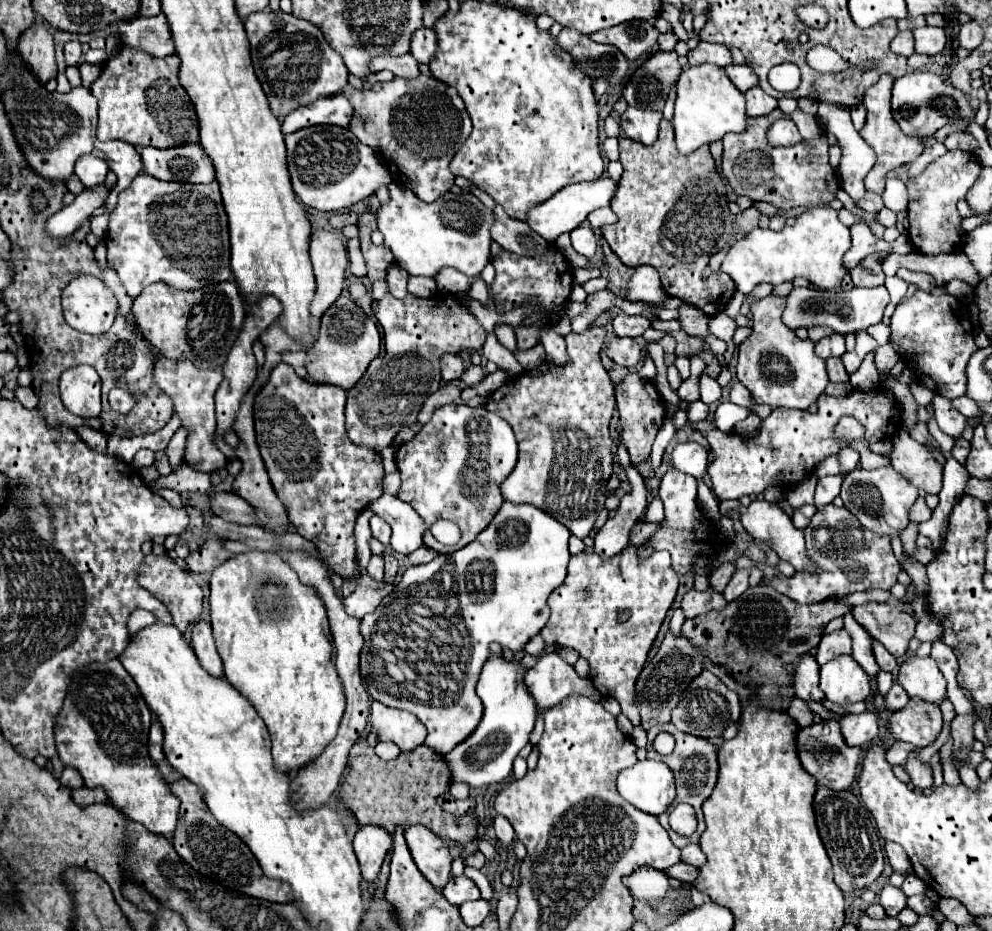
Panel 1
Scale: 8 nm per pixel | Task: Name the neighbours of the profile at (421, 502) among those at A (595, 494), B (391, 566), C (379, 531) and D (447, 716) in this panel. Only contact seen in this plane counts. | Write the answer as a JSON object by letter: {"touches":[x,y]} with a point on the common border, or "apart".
{"A":{"touches":[517,446]},"B":"apart","C":"apart","D":{"touches":[476,537]}}

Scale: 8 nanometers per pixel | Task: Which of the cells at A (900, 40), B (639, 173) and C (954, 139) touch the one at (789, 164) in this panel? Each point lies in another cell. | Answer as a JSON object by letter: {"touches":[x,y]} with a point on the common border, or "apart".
{"A":"apart","B":{"touches":[724,180]},"C":"apart"}

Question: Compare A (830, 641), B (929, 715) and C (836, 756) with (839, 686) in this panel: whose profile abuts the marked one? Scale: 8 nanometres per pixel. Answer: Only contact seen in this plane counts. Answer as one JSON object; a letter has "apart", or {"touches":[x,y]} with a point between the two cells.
{"A":{"touches":[835,658]},"B":"apart","C":"apart"}

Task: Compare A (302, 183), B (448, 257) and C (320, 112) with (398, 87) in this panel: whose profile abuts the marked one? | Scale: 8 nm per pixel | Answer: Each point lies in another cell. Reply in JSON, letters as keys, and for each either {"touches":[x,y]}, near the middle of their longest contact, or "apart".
{"A":{"touches":[374,150]},"B":{"touches":[416,195]},"C":{"touches":[352,107]}}

